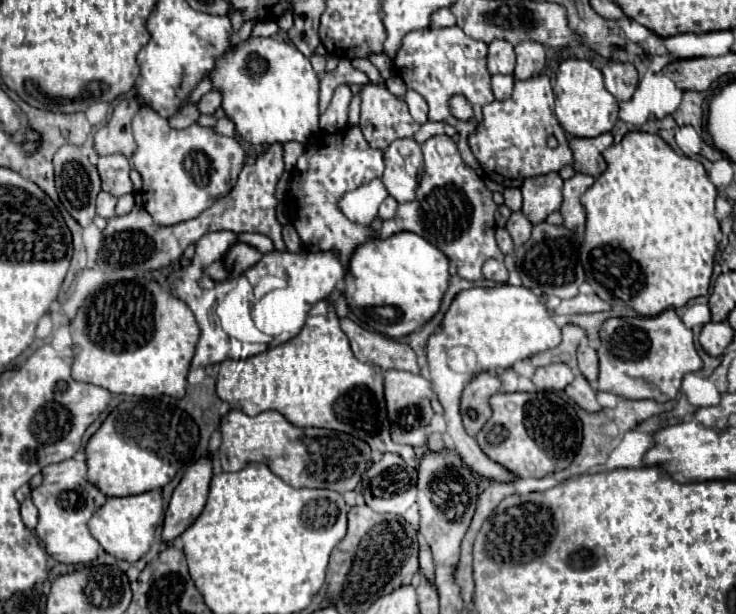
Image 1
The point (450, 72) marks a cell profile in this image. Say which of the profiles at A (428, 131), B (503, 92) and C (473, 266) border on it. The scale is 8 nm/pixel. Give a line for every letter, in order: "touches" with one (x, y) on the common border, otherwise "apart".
A: touches (447, 123)
B: touches (491, 88)
C: touches (465, 162)

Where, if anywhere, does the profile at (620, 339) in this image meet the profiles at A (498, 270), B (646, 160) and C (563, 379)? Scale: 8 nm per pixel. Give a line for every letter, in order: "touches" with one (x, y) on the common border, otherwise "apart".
A: apart
B: touches (656, 314)
C: apart

